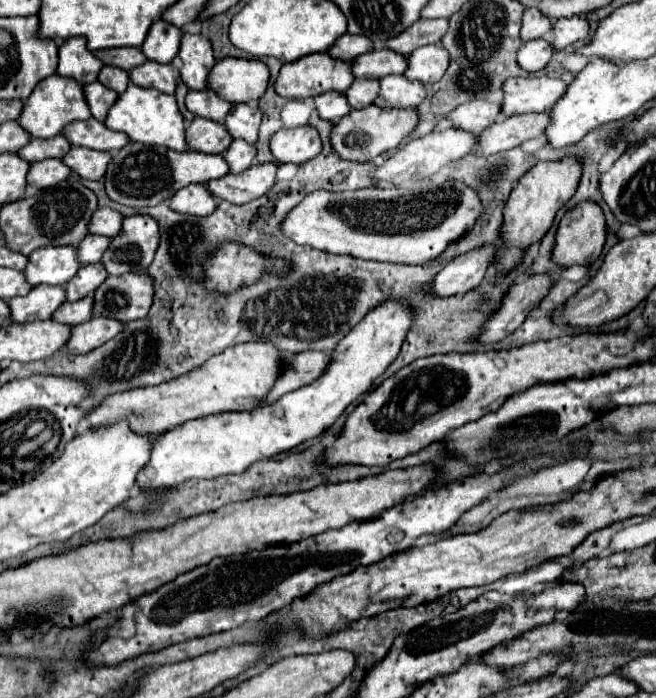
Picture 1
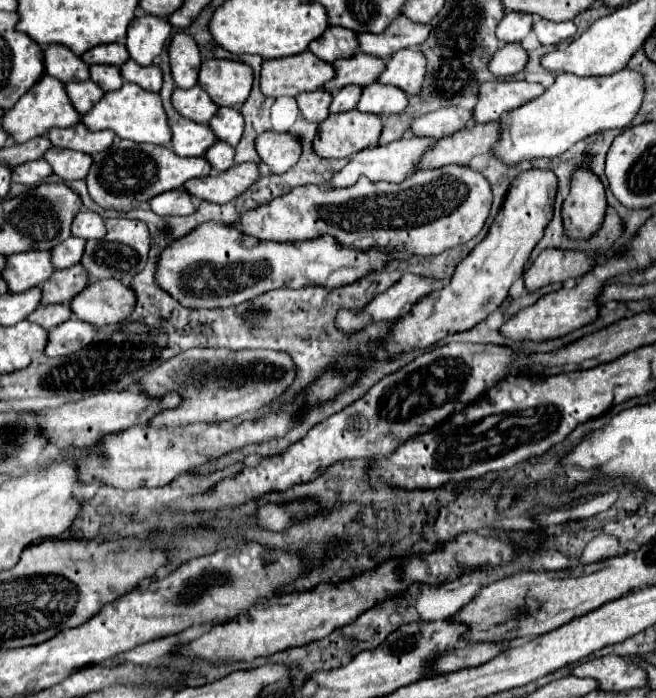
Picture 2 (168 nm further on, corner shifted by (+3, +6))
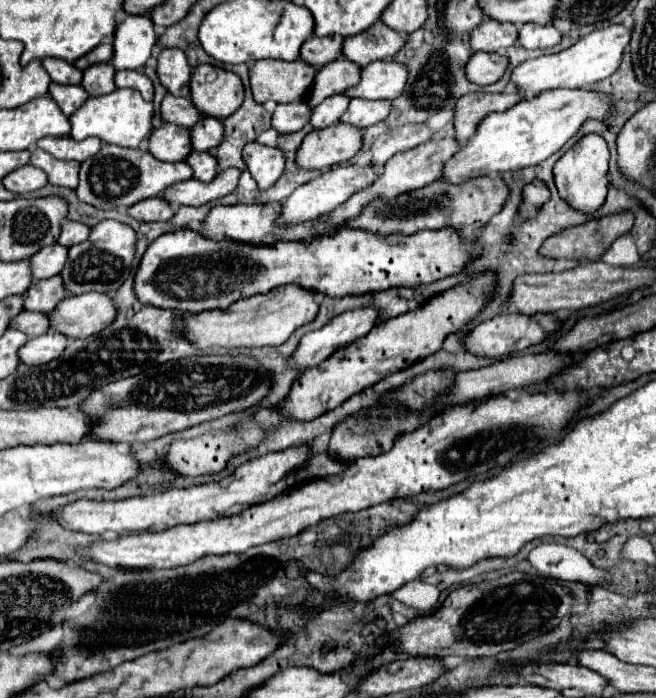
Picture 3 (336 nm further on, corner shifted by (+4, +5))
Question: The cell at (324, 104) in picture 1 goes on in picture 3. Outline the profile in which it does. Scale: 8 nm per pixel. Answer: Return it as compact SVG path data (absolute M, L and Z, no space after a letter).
M293 101L293 103L277 105L271 125L279 131L279 135L289 133L289 131L299 131L309 123L311 111L313 109L307 107L305 101Z

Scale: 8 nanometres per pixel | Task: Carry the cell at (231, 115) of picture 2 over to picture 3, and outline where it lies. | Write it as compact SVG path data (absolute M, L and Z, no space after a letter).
M215 117L199 119L199 123L191 129L191 141L195 151L213 151L219 147L223 137L225 137L223 121Z

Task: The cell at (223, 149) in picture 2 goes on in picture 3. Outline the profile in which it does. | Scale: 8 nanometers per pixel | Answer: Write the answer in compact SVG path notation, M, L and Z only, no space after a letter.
M193 151L185 161L193 167L193 177L199 181L211 181L217 175L217 157L211 151Z

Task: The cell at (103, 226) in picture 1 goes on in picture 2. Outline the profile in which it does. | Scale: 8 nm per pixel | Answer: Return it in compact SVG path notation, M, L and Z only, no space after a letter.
M78 212L74 222L72 222L72 236L90 240L90 238L104 238L106 228L104 228L104 220L96 214L96 212Z

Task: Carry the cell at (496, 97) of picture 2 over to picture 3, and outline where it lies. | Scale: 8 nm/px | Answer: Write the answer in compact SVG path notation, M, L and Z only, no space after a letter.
M467 93L463 99L457 101L455 111L455 129L457 139L467 143L471 135L475 135L477 125L491 113L491 111L507 111L523 99L521 93Z

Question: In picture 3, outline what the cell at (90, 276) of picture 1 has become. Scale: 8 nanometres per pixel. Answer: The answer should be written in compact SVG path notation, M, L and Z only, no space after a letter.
M61 275L41 279L33 283L33 287L27 289L25 293L25 309L27 311L41 311L41 313L51 313L59 301L67 297L67 287L63 283Z

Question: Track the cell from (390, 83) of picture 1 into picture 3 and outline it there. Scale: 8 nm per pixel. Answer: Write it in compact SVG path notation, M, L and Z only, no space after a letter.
M351 99L349 109L341 117L341 121L351 123L359 129L385 121L391 113L391 101L369 101L369 99Z

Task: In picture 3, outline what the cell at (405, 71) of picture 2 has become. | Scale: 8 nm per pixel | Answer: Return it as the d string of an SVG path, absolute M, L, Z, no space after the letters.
M395 59L389 61L375 61L363 67L361 83L353 89L347 89L345 95L349 97L363 97L363 99L397 99L407 85L409 67Z

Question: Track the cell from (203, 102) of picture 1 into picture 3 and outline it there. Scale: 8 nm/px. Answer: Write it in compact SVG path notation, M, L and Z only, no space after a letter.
M167 93L161 103L161 115L167 123L183 125L189 129L201 119L201 111L193 105L189 97L175 97L171 93Z

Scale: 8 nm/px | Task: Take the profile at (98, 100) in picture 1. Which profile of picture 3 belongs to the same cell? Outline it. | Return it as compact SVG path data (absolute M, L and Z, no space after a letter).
M51 83L49 95L57 101L59 107L63 107L63 113L67 117L89 99L87 91L83 91L81 85L55 85L55 83Z

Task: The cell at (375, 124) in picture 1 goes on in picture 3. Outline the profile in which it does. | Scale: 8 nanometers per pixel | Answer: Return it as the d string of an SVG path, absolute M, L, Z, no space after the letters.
M335 123L331 127L313 129L297 151L297 165L303 169L325 169L349 161L363 143L359 127Z

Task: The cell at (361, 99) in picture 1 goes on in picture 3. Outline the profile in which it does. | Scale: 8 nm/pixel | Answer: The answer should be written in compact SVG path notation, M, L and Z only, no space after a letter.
M331 95L327 97L323 103L319 103L315 109L313 109L313 115L311 115L311 127L315 129L321 129L321 127L327 127L331 123L337 123L339 117L343 115L343 111L347 111L349 107L349 97L347 95Z

